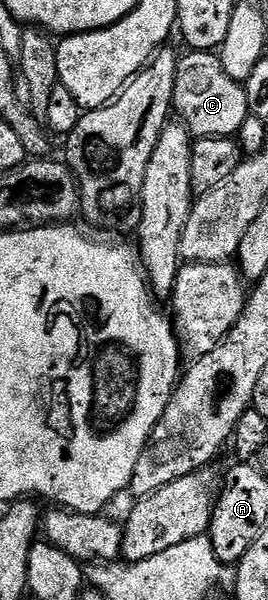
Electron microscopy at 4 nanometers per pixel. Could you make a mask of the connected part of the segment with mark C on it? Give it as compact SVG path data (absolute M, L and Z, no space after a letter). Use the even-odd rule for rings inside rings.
M189 51L178 63L173 106L175 113L187 126L194 138L237 137L244 121L249 117L249 104L242 82L231 79L223 71L220 56L213 51Z

